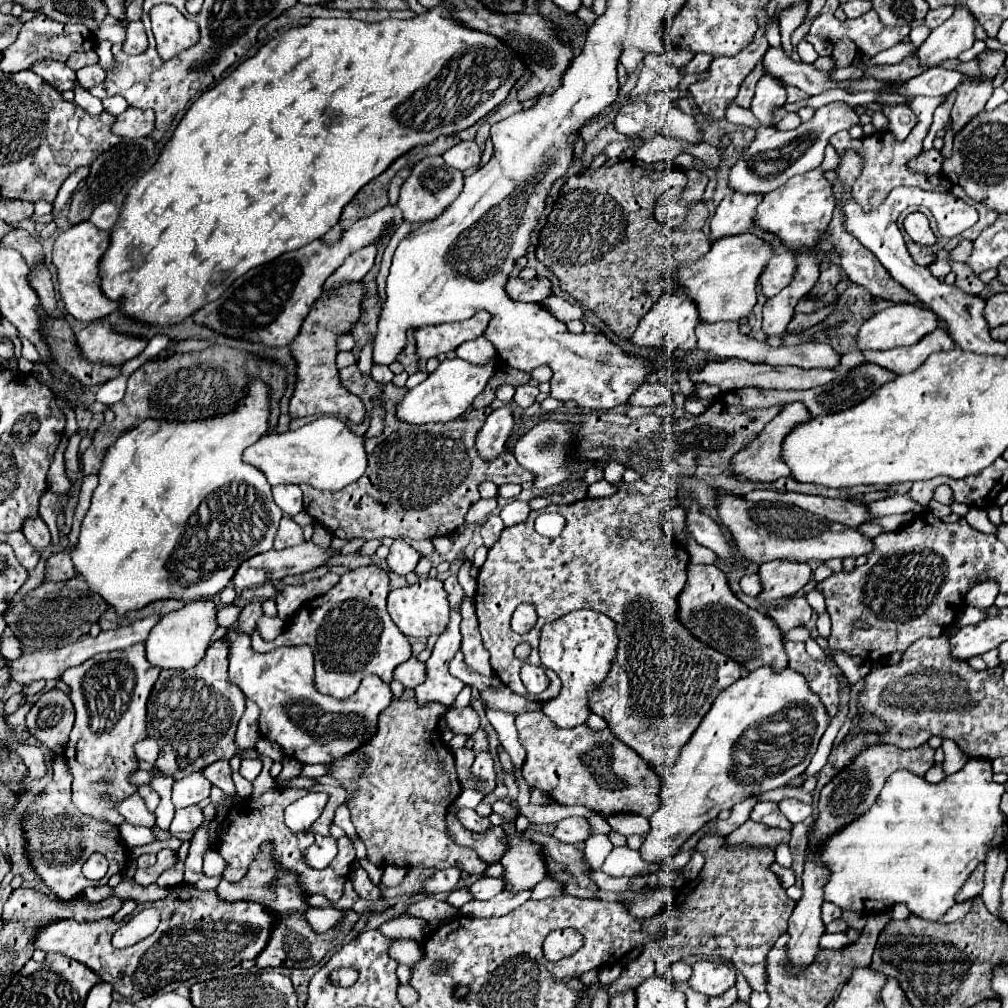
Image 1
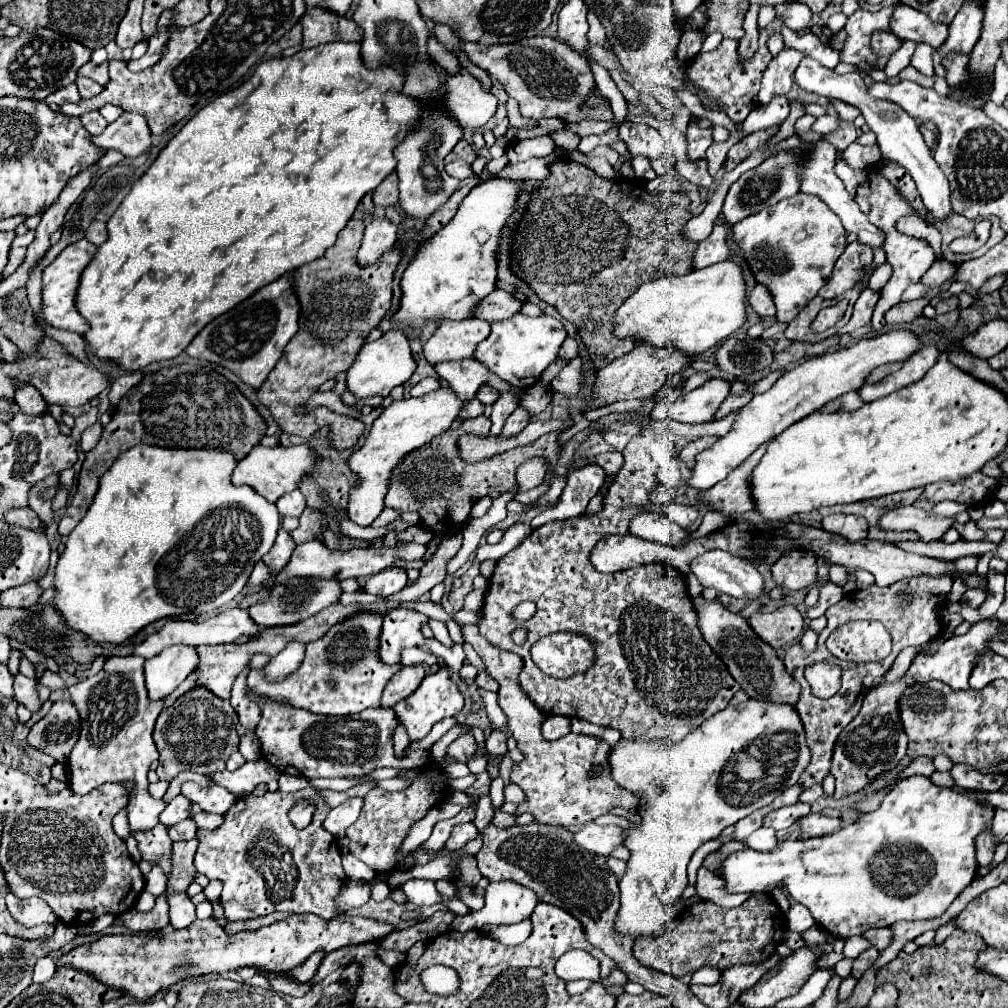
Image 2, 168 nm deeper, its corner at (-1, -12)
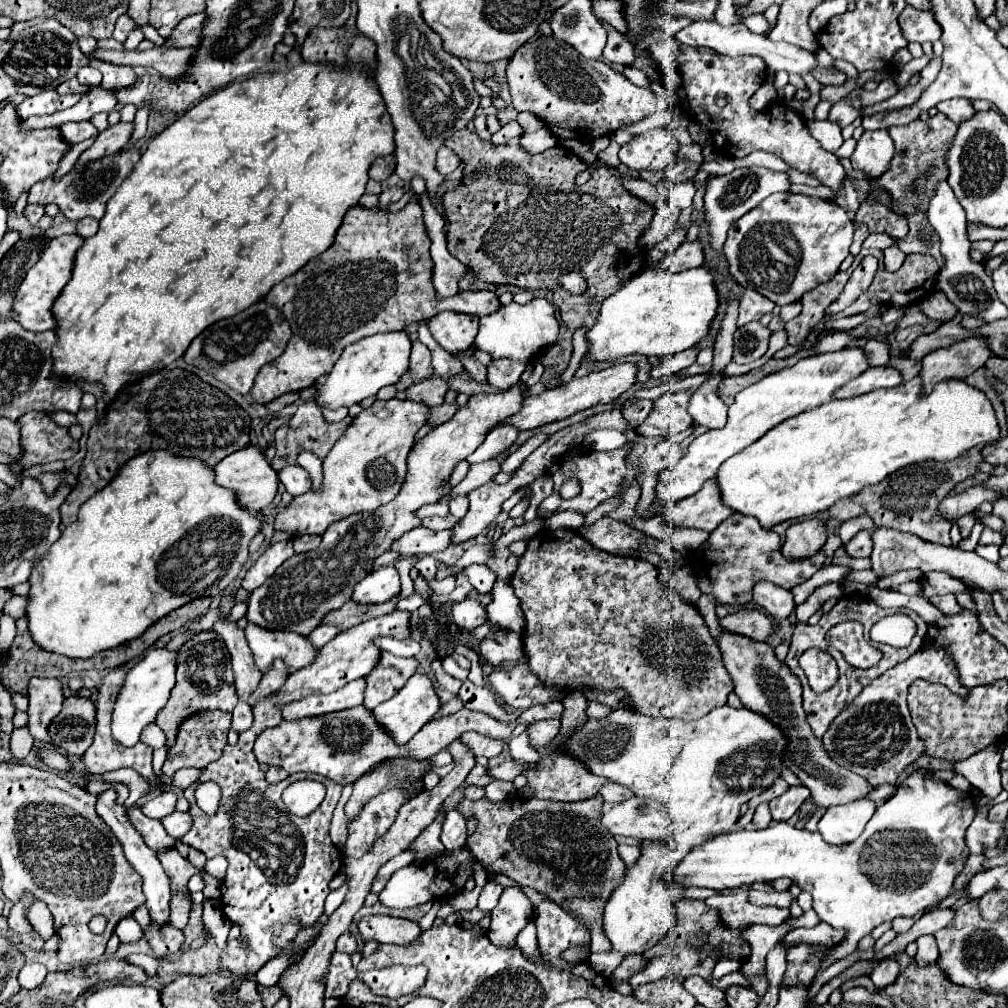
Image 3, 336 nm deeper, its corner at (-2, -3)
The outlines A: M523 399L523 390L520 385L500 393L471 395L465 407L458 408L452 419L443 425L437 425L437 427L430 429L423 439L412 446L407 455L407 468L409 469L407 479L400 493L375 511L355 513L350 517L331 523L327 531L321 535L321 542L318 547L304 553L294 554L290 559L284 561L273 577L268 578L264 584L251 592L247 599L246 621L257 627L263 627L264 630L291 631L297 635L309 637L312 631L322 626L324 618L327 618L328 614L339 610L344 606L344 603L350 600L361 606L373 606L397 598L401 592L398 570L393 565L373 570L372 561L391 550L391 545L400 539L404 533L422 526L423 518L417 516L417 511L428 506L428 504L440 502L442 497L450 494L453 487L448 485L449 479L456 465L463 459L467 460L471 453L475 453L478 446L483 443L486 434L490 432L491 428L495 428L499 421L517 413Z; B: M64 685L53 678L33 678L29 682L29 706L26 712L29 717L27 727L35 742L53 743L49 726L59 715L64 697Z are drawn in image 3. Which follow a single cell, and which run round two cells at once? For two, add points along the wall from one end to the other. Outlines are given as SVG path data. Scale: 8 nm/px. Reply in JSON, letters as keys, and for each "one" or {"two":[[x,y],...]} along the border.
{"A":{"two":[[372,569],[353,587],[350,595],[351,599]]},"B":"one"}

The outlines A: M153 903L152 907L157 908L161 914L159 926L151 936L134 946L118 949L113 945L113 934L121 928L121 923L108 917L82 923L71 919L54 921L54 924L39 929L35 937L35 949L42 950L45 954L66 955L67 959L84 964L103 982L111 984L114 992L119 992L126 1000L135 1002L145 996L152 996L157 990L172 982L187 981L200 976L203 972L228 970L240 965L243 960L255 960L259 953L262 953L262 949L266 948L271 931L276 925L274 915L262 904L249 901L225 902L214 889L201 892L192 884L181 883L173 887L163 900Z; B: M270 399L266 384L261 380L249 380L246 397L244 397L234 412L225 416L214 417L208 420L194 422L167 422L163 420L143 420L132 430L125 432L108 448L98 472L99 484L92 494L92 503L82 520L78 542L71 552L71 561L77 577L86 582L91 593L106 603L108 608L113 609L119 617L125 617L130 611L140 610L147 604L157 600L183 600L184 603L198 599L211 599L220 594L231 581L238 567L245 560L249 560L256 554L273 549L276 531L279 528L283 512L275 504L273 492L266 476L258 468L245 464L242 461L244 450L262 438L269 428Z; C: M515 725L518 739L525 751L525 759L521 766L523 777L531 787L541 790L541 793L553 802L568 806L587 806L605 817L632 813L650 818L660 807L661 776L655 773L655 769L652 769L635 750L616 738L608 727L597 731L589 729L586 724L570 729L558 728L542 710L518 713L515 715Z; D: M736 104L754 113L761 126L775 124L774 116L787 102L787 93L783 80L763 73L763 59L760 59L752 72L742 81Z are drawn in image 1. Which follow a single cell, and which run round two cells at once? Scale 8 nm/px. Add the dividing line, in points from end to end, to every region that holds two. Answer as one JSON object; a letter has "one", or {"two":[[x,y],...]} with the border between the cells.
{"A":"one","B":"one","C":"one","D":{"two":[[763,73],[755,83],[749,109]]}}

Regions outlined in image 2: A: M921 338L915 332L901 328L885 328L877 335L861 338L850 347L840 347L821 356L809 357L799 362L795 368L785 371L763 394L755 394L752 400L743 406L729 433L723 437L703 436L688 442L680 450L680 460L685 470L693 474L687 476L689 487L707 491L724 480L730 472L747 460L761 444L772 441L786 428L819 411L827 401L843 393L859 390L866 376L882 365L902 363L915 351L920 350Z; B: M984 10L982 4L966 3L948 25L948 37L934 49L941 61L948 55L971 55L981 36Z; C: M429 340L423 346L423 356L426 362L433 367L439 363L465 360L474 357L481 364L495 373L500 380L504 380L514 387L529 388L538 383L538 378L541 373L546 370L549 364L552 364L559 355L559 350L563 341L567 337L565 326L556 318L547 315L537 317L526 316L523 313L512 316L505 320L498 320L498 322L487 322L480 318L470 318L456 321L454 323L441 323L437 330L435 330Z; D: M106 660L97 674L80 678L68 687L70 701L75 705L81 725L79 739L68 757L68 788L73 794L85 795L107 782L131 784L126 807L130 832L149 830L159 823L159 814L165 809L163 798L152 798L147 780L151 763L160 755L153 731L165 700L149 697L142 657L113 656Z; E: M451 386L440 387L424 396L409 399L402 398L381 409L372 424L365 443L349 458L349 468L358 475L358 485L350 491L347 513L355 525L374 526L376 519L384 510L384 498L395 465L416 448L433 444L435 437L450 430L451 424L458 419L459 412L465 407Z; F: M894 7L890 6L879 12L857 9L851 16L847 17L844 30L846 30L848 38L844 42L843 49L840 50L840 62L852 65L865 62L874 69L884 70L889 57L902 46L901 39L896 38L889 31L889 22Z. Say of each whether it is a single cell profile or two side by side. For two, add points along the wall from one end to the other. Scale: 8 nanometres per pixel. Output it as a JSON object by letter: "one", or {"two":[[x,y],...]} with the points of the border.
{"A":{"two":[[719,437],[711,447],[701,451],[696,456],[690,471]]},"B":"one","C":{"two":[[490,323],[489,333],[474,349],[474,356]]},"D":"one","E":"one","F":{"two":[[888,31],[875,30],[870,35],[870,49],[875,56],[872,66]]}}

